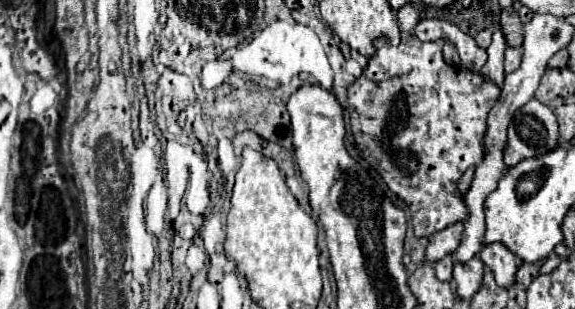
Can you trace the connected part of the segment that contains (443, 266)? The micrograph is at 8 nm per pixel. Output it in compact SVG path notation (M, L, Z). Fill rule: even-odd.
M446 255L444 259L440 259L436 265L434 265L434 269L436 269L436 277L440 279L440 281L450 281L452 279L452 257L450 255Z

